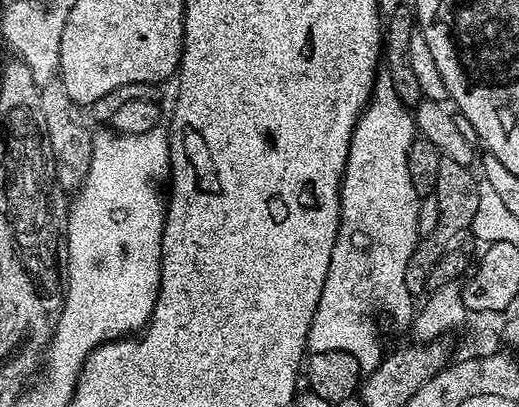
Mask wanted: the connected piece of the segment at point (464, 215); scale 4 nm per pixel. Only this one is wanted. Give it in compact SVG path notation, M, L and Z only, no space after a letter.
M442 159L439 165L439 177L435 181L433 196L439 201L439 225L435 225L435 233L424 236L418 242L415 253L411 253L411 261L407 261L407 292L410 296L426 294L429 286L429 274L435 261L443 257L443 253L458 237L470 230L472 219L479 204L479 179L468 167L457 164L450 159Z

